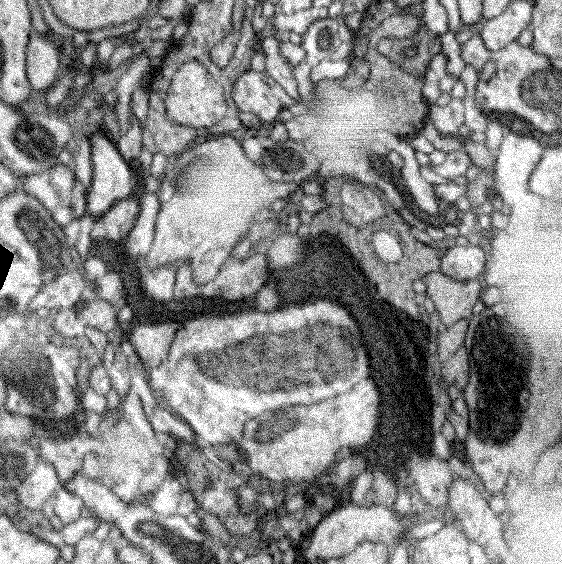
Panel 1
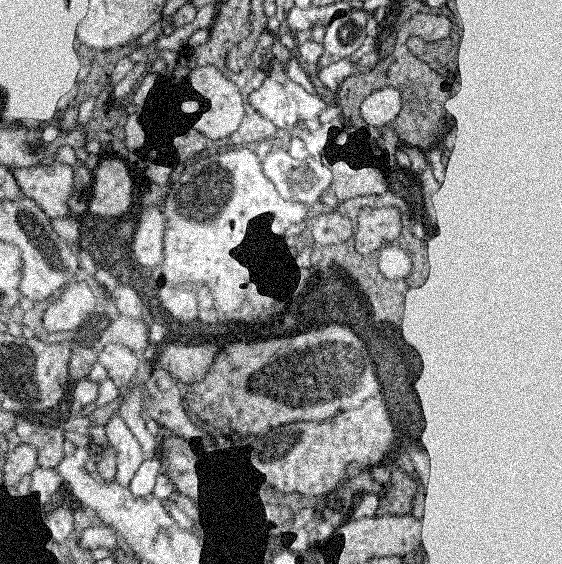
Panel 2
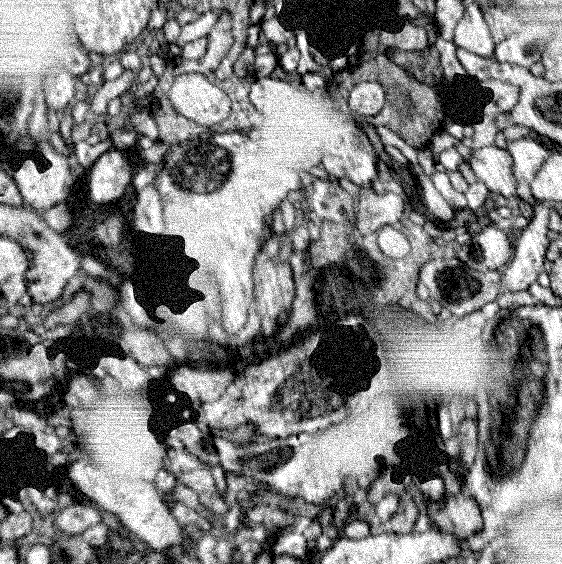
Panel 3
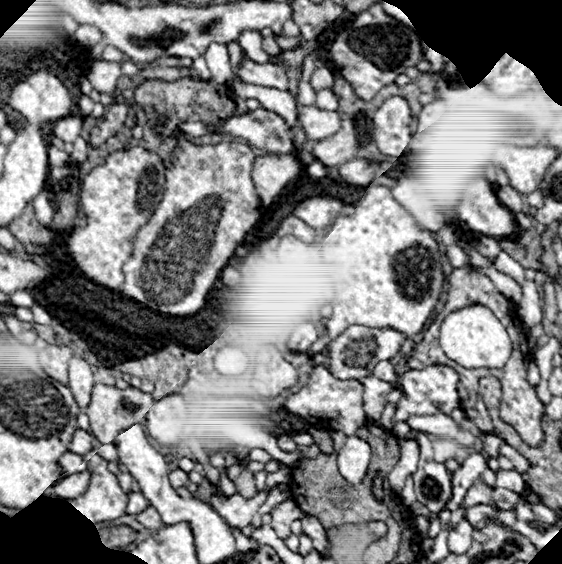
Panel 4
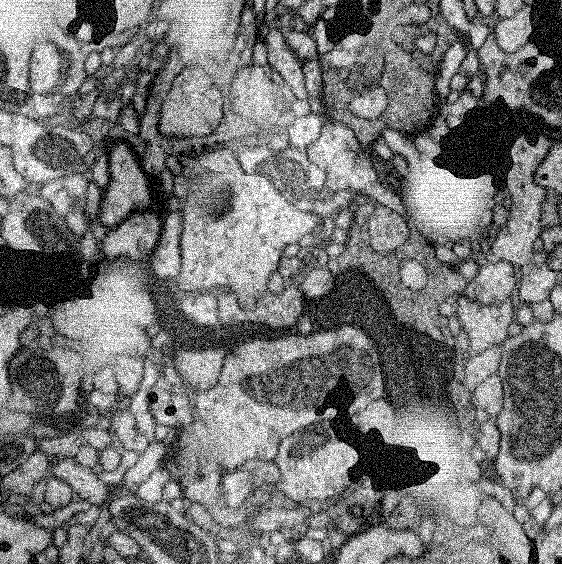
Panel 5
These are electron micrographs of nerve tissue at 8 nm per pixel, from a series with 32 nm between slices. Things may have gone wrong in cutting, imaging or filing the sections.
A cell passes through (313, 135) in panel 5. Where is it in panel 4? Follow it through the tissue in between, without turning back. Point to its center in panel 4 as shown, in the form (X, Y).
(374, 392)

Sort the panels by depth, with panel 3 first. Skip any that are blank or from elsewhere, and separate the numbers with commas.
3, 2, 4, 1, 5

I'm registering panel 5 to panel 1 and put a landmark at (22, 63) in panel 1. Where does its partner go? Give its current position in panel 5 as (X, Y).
(26, 74)

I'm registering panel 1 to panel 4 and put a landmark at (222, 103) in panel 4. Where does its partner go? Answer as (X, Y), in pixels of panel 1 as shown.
(188, 462)

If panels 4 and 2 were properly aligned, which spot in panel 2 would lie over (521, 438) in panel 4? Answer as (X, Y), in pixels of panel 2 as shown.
(250, 2)

